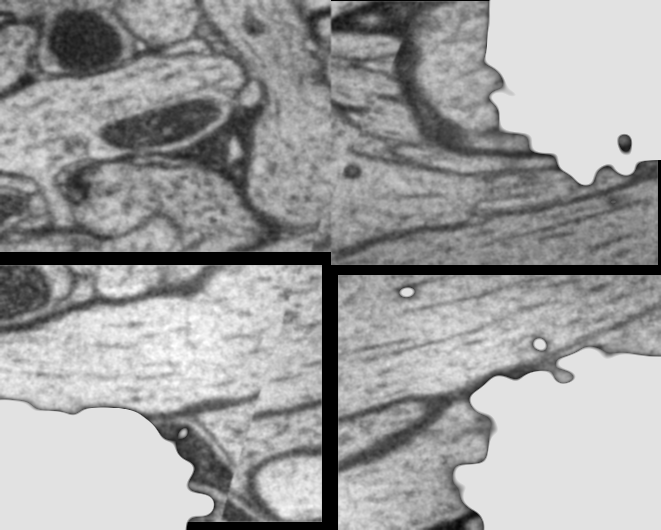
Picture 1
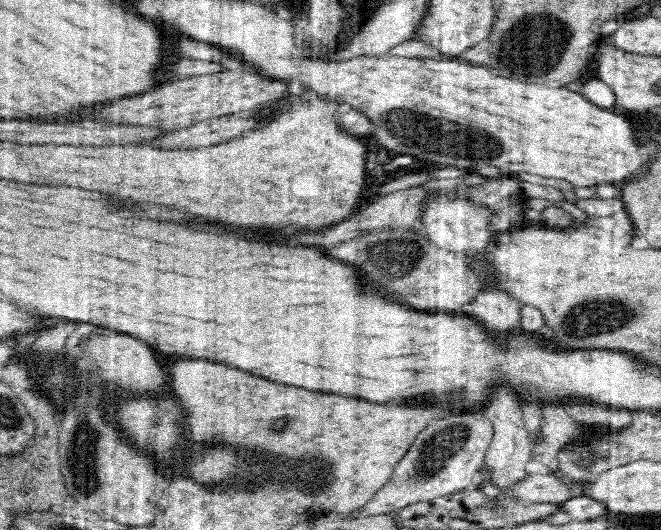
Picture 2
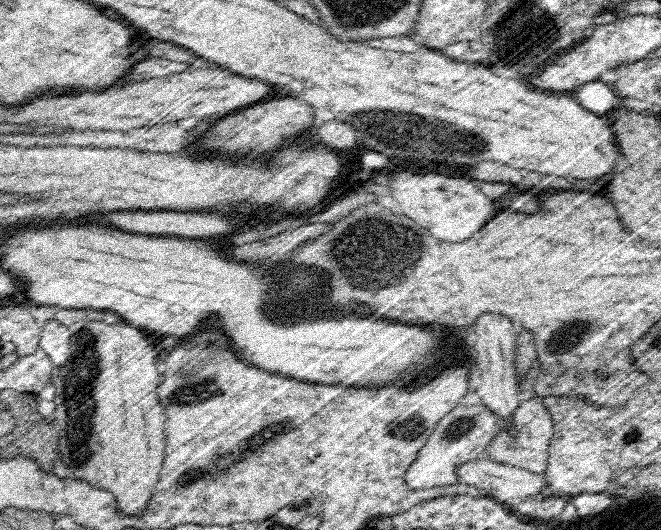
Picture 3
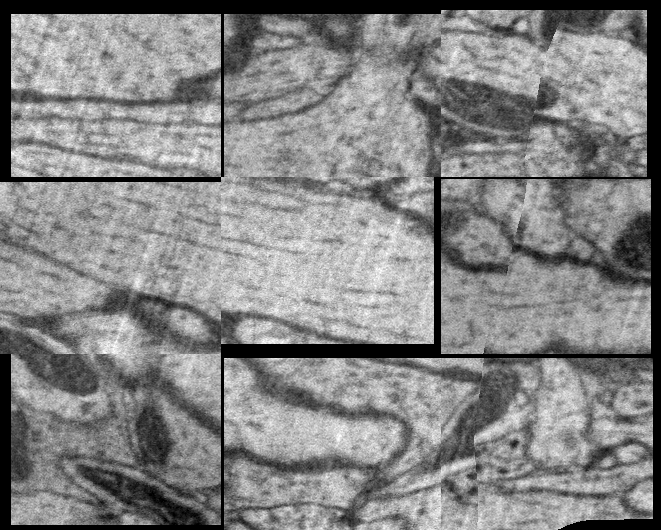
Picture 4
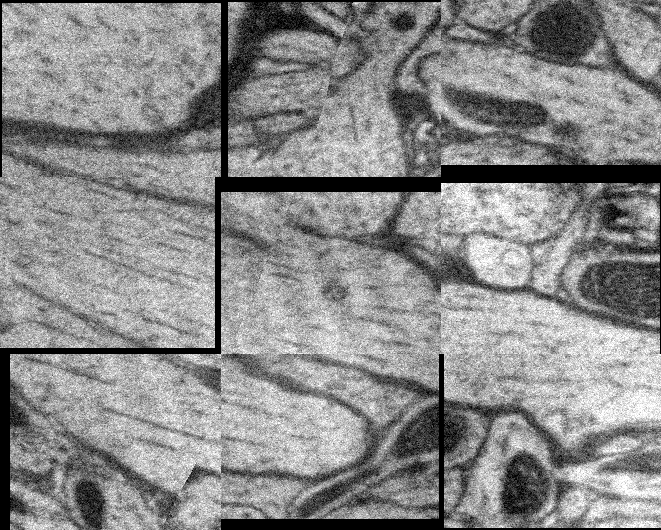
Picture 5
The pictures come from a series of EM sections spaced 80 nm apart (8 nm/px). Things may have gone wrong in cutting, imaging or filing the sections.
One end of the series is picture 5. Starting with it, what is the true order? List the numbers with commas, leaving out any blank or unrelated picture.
5, 1, 4, 2, 3

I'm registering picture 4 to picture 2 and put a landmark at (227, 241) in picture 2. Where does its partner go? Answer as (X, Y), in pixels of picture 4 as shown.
(276, 193)

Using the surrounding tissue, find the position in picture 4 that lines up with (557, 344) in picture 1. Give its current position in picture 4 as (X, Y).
(124, 282)

